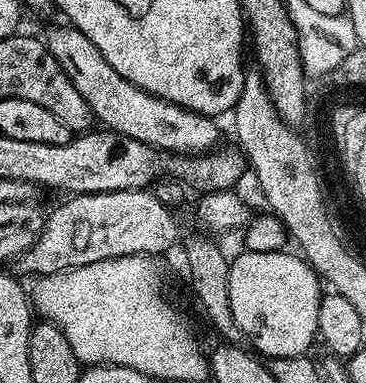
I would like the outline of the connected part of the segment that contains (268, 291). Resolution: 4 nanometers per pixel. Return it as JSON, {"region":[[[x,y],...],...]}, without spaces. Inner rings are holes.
{"region":[[[286,249],[278,250],[277,252],[249,252],[248,250],[243,250],[239,252],[239,255],[232,257],[228,265],[228,276],[227,276],[227,286],[228,286],[228,300],[229,308],[232,309],[233,320],[236,321],[237,328],[243,333],[244,339],[249,343],[251,341],[250,349],[254,351],[256,355],[264,356],[267,360],[272,360],[274,358],[285,358],[285,357],[297,357],[299,355],[306,355],[308,353],[311,341],[314,343],[317,338],[317,308],[319,307],[319,300],[321,297],[321,279],[306,262],[303,261],[302,257],[298,253],[292,252],[292,254],[287,254]]]}

